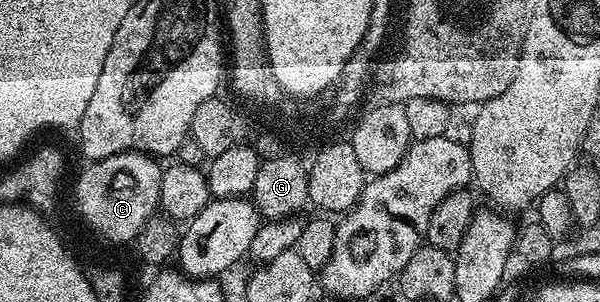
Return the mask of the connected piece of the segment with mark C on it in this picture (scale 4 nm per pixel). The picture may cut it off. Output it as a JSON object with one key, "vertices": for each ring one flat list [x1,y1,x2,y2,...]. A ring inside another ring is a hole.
{"vertices":[[127,150,85,165,76,182,76,206,90,229,105,237,108,243,131,243,156,213,160,204,162,166,151,154]]}

